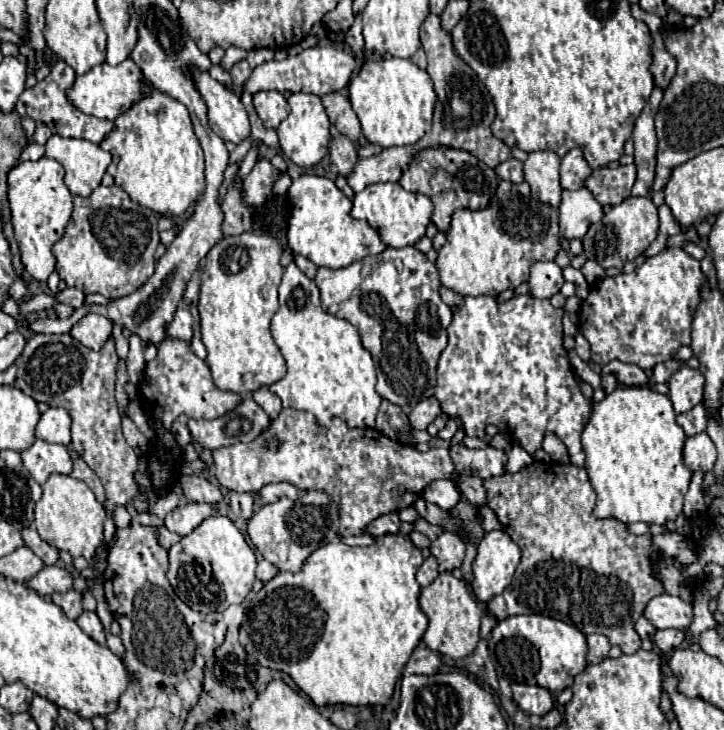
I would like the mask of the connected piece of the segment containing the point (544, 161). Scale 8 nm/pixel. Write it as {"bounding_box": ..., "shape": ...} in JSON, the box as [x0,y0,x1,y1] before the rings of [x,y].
{"bounding_box":[524,150,560,206],"shape":[[[542,150],[542,152],[530,152],[528,160],[524,162],[524,180],[530,184],[532,192],[538,194],[538,198],[550,206],[560,204],[560,156],[554,152]]]}

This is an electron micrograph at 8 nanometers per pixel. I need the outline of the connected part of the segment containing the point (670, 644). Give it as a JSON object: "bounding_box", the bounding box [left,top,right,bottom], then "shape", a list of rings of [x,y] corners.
{"bounding_box":[654,630,686,654],"shape":[[[658,630],[654,634],[654,644],[666,654],[666,652],[672,652],[672,650],[680,648],[684,638],[686,636],[684,636],[682,630]]]}

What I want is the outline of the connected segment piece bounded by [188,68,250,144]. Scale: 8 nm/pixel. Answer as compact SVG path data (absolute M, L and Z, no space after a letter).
M190 68L190 78L196 84L196 90L204 98L208 106L208 124L222 138L238 144L246 136L250 136L248 114L240 102L240 98L224 88L220 82L212 80L208 72L200 72L198 68Z

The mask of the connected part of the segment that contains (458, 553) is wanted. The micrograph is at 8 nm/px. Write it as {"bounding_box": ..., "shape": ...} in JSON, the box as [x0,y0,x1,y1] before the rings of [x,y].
{"bounding_box":[430,532,466,572],"shape":[[[442,532],[430,544],[430,552],[432,552],[432,556],[436,556],[440,572],[460,568],[460,564],[464,560],[464,550],[466,550],[464,542],[452,532]]]}

